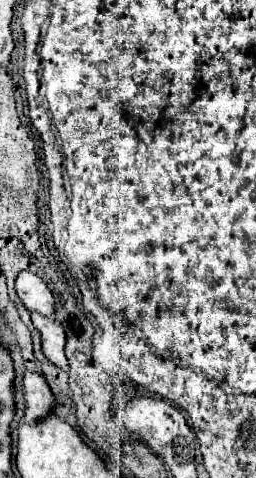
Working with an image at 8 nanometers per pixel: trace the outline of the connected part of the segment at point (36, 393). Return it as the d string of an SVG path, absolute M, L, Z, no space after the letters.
M26 371L24 375L24 399L26 399L26 411L24 411L24 421L32 425L32 421L40 421L50 415L54 395L44 379L42 373L30 373Z

